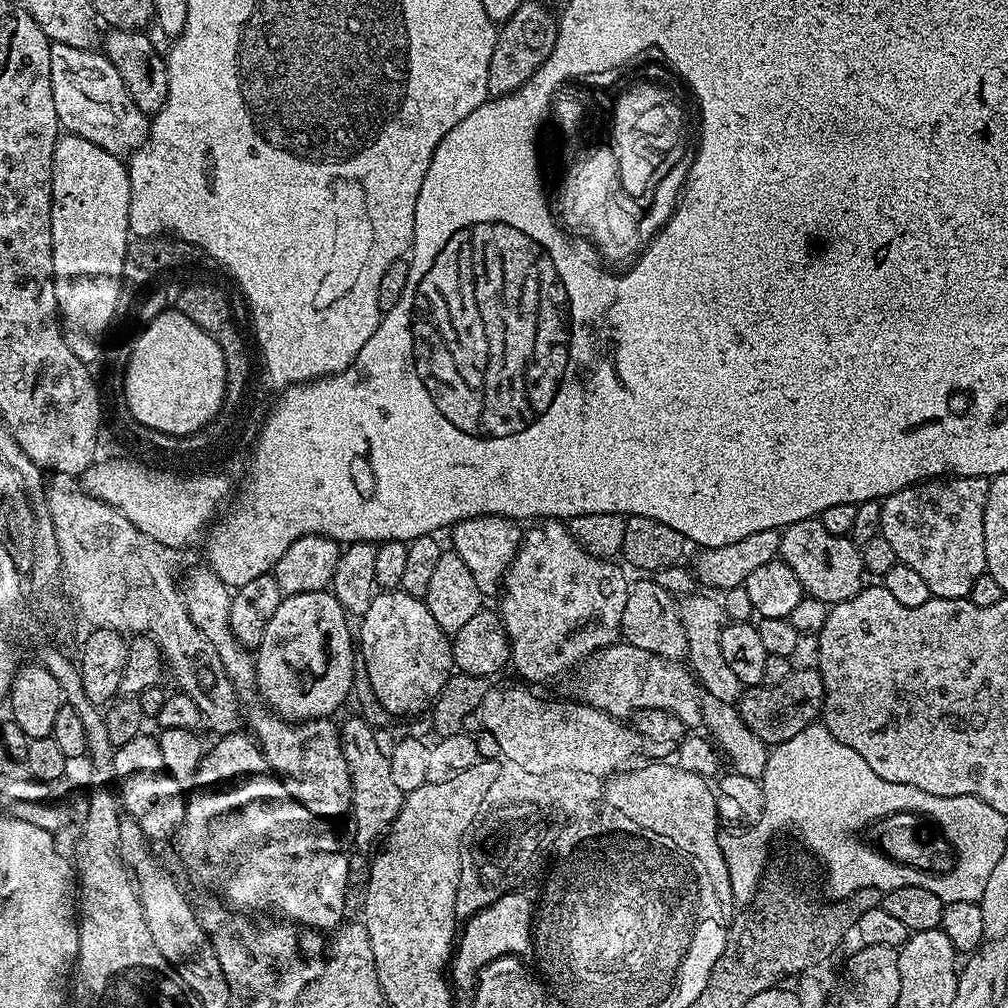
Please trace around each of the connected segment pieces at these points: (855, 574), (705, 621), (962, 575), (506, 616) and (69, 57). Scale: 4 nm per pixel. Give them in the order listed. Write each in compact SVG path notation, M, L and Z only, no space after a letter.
M819 518L794 522L780 532L779 559L794 570L794 578L798 578L807 595L829 606L854 598L854 594L858 594L866 584L858 545L848 536L830 534Z
M700 595L686 596L679 601L682 626L686 630L688 639L686 660L692 675L696 677L705 693L713 695L726 704L735 705L742 695L742 685L738 682L737 676L730 671L730 665L722 659L722 630L726 623L724 608L712 597L715 595Z
M957 476L955 478L933 478L927 482L911 484L908 488L898 490L894 494L883 497L880 509L882 518L880 519L880 535L890 542L891 548L894 549L897 561L910 566L910 570L915 570L923 580L926 586L930 586L933 597L941 600L963 600L968 595L970 586L978 582L980 576L986 572L986 534L984 533L984 511L986 510L986 498L988 497L988 480L983 476Z
M555 518L545 519L543 522L537 523L535 526L523 533L520 548L513 556L508 573L504 575L502 581L502 595L499 597L500 608L498 607L498 615L504 624L504 629L508 635L508 650L510 653L510 664L521 681L531 682L533 685L544 684L547 680L556 680L563 672L568 672L572 667L583 665L588 657L596 652L601 652L603 648L609 648L612 644L617 643L621 639L620 623L622 622L622 610L626 610L626 598L628 597L628 589L630 587L629 577L624 577L625 569L619 563L613 562L608 558L588 555L588 551L568 533L567 523L561 522Z
M52 44L50 50L50 86L54 94L54 110L65 133L81 136L110 154L131 157L143 148L148 138L149 117L130 98L122 74L114 70L103 51Z

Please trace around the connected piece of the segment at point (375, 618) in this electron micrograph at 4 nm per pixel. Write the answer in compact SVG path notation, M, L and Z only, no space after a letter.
M380 590L373 595L370 610L366 610L366 614L359 617L358 624L358 652L359 655L360 652L364 655L362 663L369 672L370 686L373 687L378 702L392 718L427 713L454 674L449 633L441 630L438 622L434 622L434 614L430 614L427 604L421 597L411 596L402 590Z

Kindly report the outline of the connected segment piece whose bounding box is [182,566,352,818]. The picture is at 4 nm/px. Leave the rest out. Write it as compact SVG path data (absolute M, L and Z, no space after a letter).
M201 566L190 569L188 577L184 582L182 580L182 593L185 608L194 626L206 638L210 638L225 664L226 674L234 682L236 691L243 694L243 703L247 705L247 723L248 720L252 723L251 731L256 743L260 745L260 751L264 753L264 761L268 763L269 769L284 783L289 794L302 806L306 806L306 810L325 818L347 817L352 811L352 783L350 770L346 766L346 754L342 754L339 727L335 723L332 725L333 721L328 718L303 722L284 720L271 708L257 702L257 693L253 691L256 686L256 662L253 653L240 644L231 630L233 593L211 568Z

